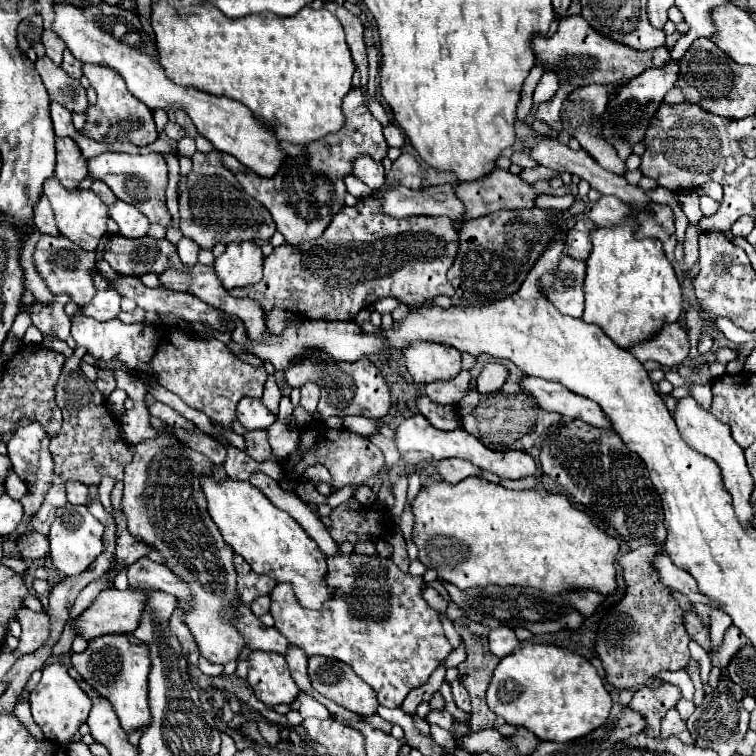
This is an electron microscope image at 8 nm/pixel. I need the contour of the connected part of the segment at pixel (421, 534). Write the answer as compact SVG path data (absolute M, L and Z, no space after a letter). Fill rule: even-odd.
M428 476L424 486L420 488L420 492L416 494L416 498L410 502L412 506L412 514L414 514L414 532L412 532L412 540L418 546L418 558L426 568L432 568L438 572L438 578L444 582L450 582L454 586L458 586L460 590L466 588L486 588L490 584L494 586L528 586L528 588L536 588L540 592L546 594L560 594L564 590L594 590L600 594L610 594L616 590L616 580L614 580L614 556L618 552L618 544L614 538L610 538L606 532L602 532L600 528L594 526L594 522L578 508L574 508L574 504L564 496L564 494L550 494L546 490L508 490L500 484L492 484L484 478L466 478L460 480L456 484L450 484L442 478L434 478Z

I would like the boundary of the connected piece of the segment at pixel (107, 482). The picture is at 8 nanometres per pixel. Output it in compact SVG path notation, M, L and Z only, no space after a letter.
M102 478L100 486L98 486L100 502L102 502L102 506L106 508L106 512L108 512L110 516L114 516L114 508L112 508L112 504L110 504L110 490L112 490L112 486L114 486L114 480L112 480L112 478Z

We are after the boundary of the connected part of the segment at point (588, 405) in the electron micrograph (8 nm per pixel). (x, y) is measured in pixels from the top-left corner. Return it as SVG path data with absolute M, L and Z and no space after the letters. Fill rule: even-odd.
M522 376L520 386L526 392L530 392L536 398L536 402L540 404L540 408L546 412L558 412L568 418L580 418L580 420L600 426L600 428L610 426L606 414L600 412L600 406L596 402L570 392L568 388L560 386L558 382Z

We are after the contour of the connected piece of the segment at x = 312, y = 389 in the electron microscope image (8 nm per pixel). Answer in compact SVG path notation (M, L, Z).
M304 384L300 388L302 392L302 398L300 398L300 406L308 412L308 414L314 414L316 412L316 404L318 404L318 398L320 398L320 392L318 392L318 386L316 384Z

